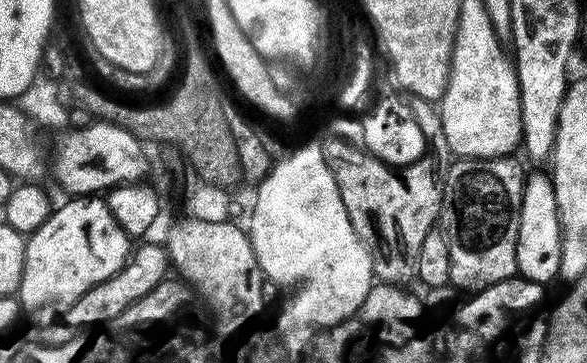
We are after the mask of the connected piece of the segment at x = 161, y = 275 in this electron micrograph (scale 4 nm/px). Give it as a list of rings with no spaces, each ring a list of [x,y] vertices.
[[[159,243],[145,244],[134,251],[124,268],[111,278],[99,282],[83,298],[79,298],[66,310],[63,322],[54,322],[44,329],[46,345],[58,346],[68,344],[74,339],[73,328],[93,328],[96,324],[108,325],[124,314],[137,300],[142,300],[155,286],[166,283],[165,276],[171,272],[171,263],[166,249]]]

